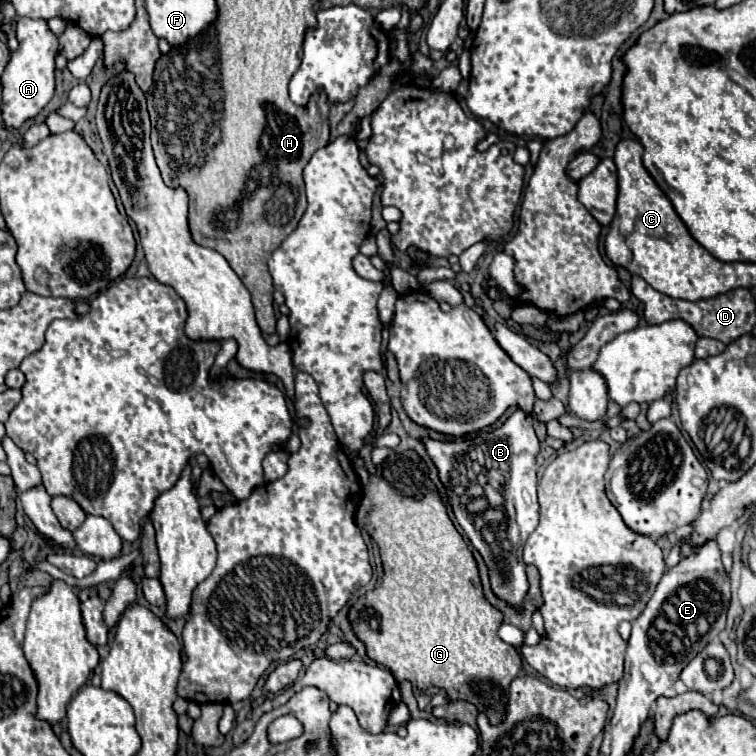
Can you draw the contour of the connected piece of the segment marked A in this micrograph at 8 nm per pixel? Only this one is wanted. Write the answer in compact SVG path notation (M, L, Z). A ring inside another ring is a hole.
M18 18L16 38L20 50L10 56L2 74L2 118L10 128L20 128L26 120L34 118L54 96L54 56L58 54L58 38L48 30L46 20Z

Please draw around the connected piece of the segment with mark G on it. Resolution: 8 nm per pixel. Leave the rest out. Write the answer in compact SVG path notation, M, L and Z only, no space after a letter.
M406 450L406 452L400 452L400 454L388 456L382 464L378 464L378 466L376 466L376 474L370 476L370 480L368 480L368 484L366 484L366 488L364 488L364 496L362 496L362 502L360 502L356 520L358 520L358 524L362 524L362 526L368 530L368 534L370 534L370 536L374 538L374 542L378 544L380 556L382 556L382 564L384 564L384 578L382 578L382 584L376 586L372 592L366 592L366 600L354 600L354 602L350 604L350 612L348 612L356 636L366 644L368 656L370 656L372 660L376 660L378 664L386 666L386 668L394 674L394 678L396 678L398 682L408 680L408 682L412 682L412 686L416 686L418 690L428 690L428 688L432 688L432 686L444 688L450 700L466 700L466 702L472 702L480 712L488 714L490 718L494 716L494 722L496 722L496 724L498 724L498 720L502 722L502 720L506 718L508 686L510 686L510 682L512 682L514 678L518 678L518 676L522 674L522 658L520 658L520 654L518 654L518 650L516 650L514 646L502 642L500 636L498 636L498 628L500 628L500 624L504 622L504 614L502 614L498 608L494 608L494 606L486 600L486 596L484 596L484 592L482 592L482 582L480 582L480 574L478 574L478 564L476 564L476 560L474 560L474 556L472 556L472 552L470 552L470 548L466 546L464 538L458 534L456 526L454 526L452 520L448 518L446 506L444 506L444 502L442 502L442 498L440 498L436 486L432 484L430 476L428 476L428 466L426 466L426 462L424 462L414 450Z

